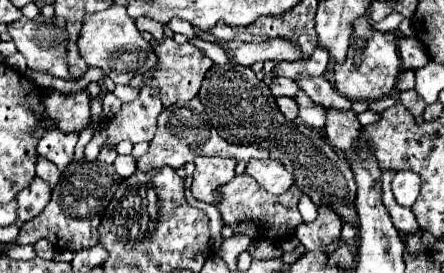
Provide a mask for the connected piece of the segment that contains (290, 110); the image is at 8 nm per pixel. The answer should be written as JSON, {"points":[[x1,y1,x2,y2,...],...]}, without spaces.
{"points":[[277,97,277,105,281,109,281,113,293,121,297,115,299,115,299,107,297,107,297,101,293,97]]}

